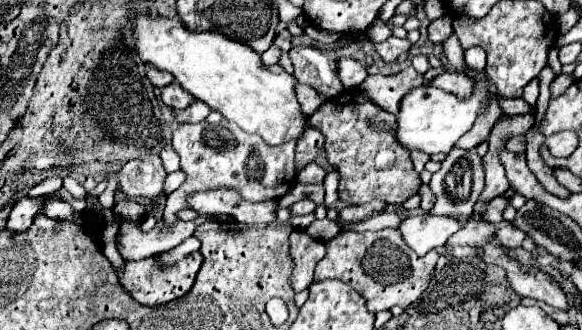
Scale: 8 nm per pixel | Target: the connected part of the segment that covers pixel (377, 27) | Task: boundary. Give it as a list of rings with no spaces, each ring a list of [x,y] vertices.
[[[379,18],[367,29],[368,38],[373,43],[380,43],[392,36],[391,28]]]

